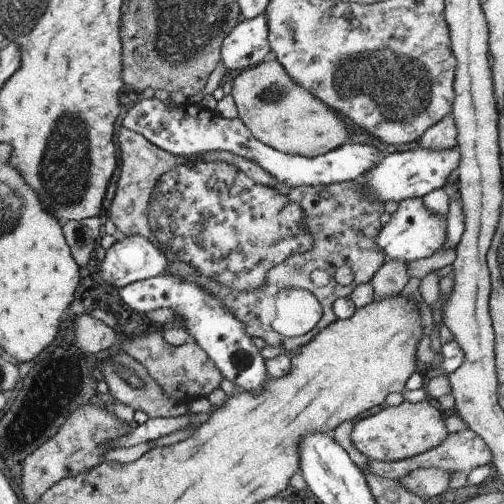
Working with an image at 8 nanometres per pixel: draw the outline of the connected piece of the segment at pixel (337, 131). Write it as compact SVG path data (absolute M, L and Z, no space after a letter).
M277 59L269 62L262 61L256 66L241 71L233 79L231 96L234 98L238 117L244 122L244 126L254 134L254 138L271 146L274 150L291 155L315 157L344 146L344 144L347 144L347 140L350 139L346 122L342 122L336 110L310 94L310 91L298 86L298 82L294 82L290 78Z

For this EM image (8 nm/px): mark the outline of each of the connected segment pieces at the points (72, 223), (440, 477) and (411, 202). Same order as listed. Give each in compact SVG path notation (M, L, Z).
M99 217L69 220L63 226L63 234L69 250L80 268L89 266L97 250L100 236Z
M437 468L416 469L398 478L398 482L412 494L429 499L441 495L450 484L452 472Z
M422 197L402 200L397 206L396 212L380 234L376 236L376 246L384 250L386 259L404 260L414 262L431 257L446 242L448 220L446 216L438 216L430 210L426 210Z

